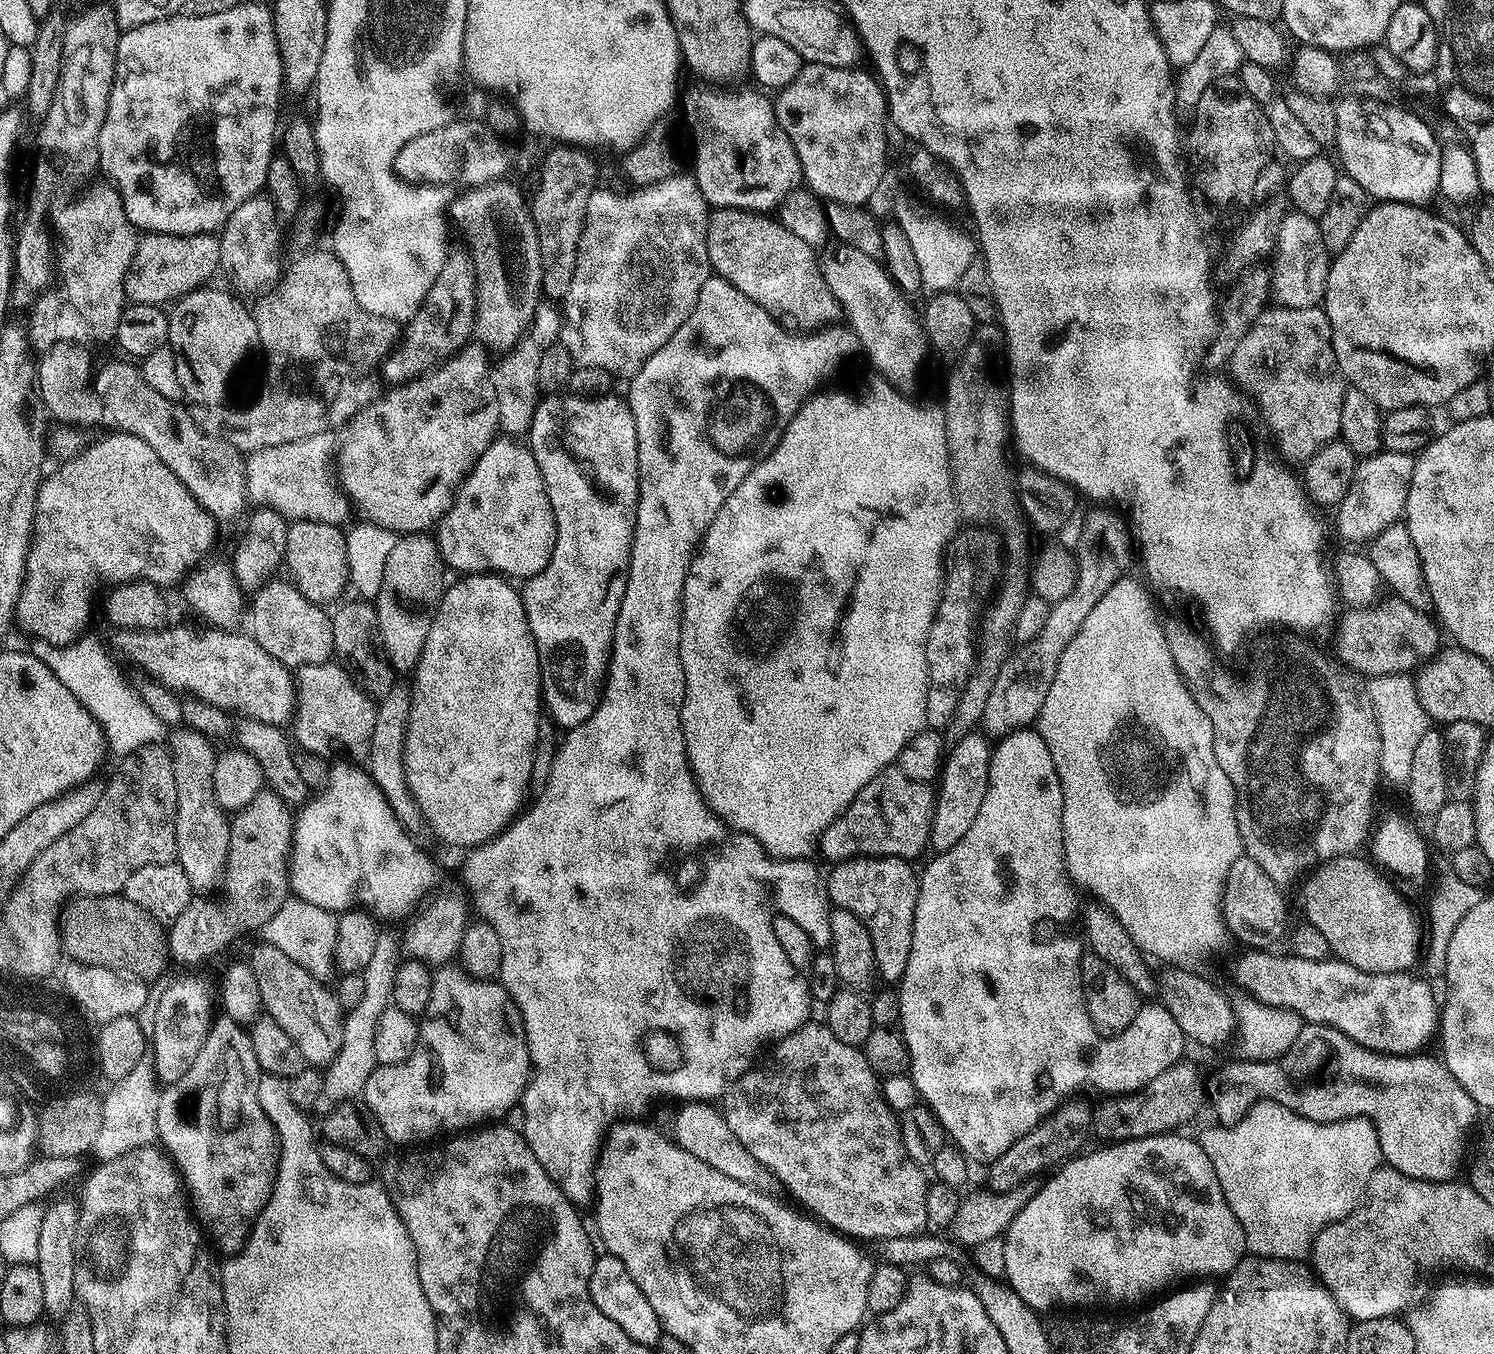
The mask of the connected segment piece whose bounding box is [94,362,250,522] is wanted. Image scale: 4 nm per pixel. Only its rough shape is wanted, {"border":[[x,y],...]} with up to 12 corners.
{"border":[[135,363],[97,371],[107,419],[142,438],[212,516],[249,503],[242,453],[146,386]]}

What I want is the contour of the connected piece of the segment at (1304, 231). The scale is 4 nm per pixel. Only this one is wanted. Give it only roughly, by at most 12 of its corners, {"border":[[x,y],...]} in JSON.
{"border":[[1313,217],[1282,218],[1270,260],[1271,299],[1315,308],[1330,254]]}

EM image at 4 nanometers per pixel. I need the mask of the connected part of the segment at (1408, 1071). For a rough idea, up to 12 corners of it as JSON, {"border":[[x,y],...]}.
{"border":[[1305,1023],[1206,1080],[1221,1125],[1263,1100],[1367,1116],[1383,1163],[1451,1180],[1478,1106],[1439,1059]]}

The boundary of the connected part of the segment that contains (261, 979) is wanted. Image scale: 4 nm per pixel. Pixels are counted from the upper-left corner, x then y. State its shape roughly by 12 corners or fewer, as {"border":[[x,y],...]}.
{"border":[[257,942],[262,1009],[312,1066],[342,1046],[345,1009],[277,946]]}

